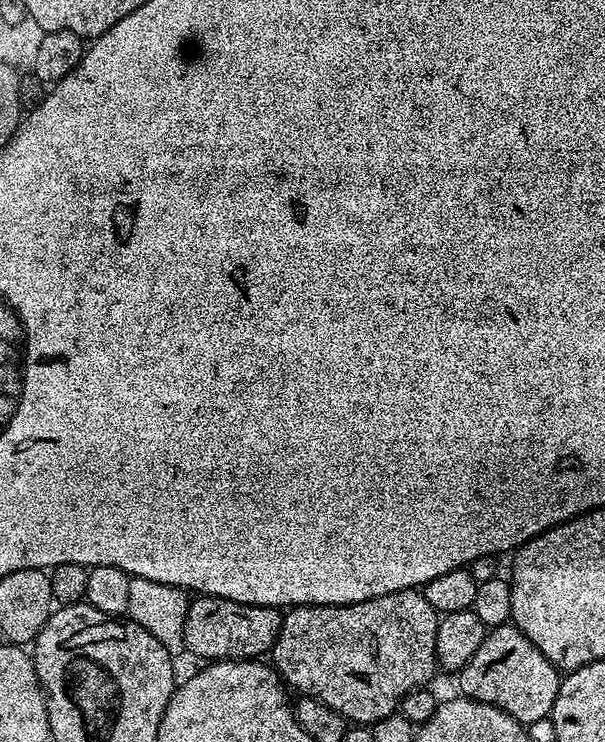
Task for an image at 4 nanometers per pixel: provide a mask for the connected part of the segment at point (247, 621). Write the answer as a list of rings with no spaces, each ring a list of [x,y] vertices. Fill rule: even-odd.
[[[197,595],[189,603],[185,618],[184,646],[189,653],[201,656],[201,661],[215,662],[217,660],[254,660],[271,653],[274,642],[278,638],[278,630],[284,617],[281,609],[267,608],[257,604],[243,604],[217,596]]]

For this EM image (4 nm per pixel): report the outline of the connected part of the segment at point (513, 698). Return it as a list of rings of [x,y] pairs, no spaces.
[[[507,623],[499,624],[485,635],[482,646],[474,650],[474,658],[470,658],[470,662],[460,669],[458,679],[459,695],[494,706],[527,726],[551,717],[562,676],[548,661],[546,654],[542,654],[542,650],[538,650],[538,646],[526,638],[526,634]]]

